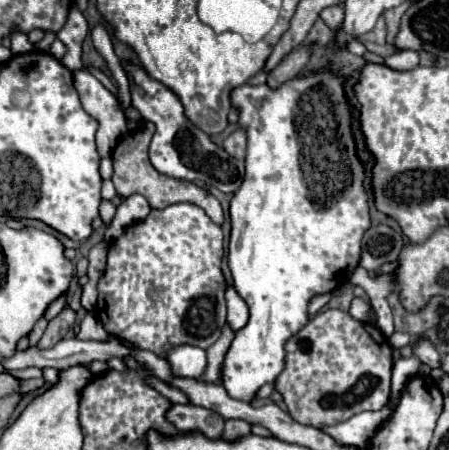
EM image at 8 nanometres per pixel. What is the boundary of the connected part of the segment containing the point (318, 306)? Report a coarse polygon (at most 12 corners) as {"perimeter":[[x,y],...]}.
{"perimeter":[[332,293],[315,296],[308,305],[308,315],[313,316],[332,298]]}

